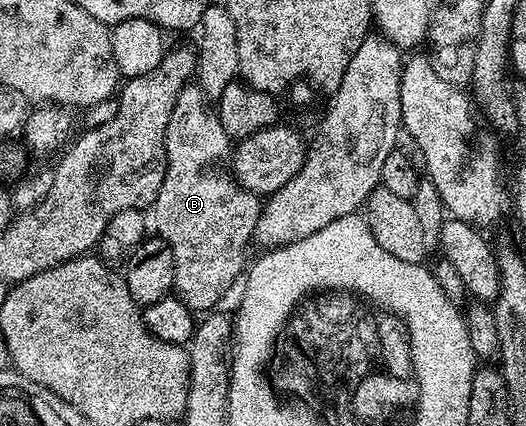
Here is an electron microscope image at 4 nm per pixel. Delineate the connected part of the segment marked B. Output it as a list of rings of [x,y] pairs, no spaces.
[[[189,82],[177,96],[173,114],[169,116],[163,151],[167,169],[153,205],[153,228],[172,251],[175,263],[174,291],[185,302],[185,306],[196,314],[209,311],[234,286],[235,279],[244,275],[245,265],[248,263],[247,247],[252,247],[254,230],[263,210],[260,197],[245,190],[230,175],[207,172],[218,160],[226,161],[232,148],[233,141],[225,134],[207,96],[200,90],[198,83]]]

